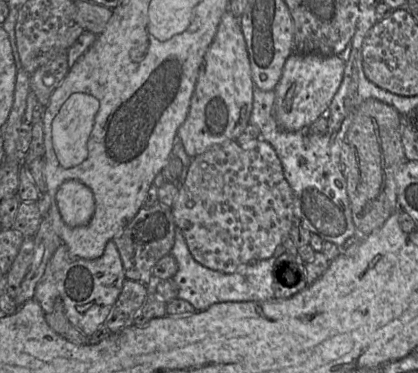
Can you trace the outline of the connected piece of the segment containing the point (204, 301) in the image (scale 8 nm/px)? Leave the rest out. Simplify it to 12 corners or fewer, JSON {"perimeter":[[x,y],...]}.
{"perimeter":[[176,227],[178,299],[204,311],[220,302],[274,298],[273,256],[228,274],[198,263]]}

